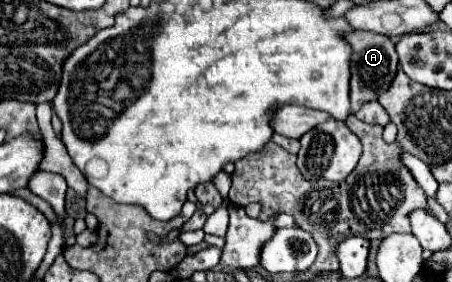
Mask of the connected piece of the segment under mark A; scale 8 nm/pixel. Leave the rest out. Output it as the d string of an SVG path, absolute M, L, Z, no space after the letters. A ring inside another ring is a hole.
M355 30L347 36L349 44L353 48L353 66L351 66L351 114L355 114L365 102L377 100L379 94L383 94L389 84L393 82L397 74L397 52L391 38L375 34L375 32L361 32Z

